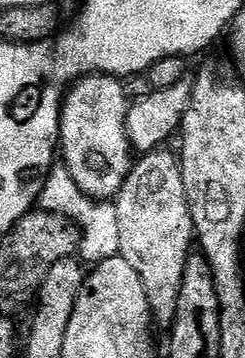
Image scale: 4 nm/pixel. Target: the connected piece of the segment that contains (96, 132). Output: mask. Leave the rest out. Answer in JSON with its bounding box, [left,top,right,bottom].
[58,77,134,200]

